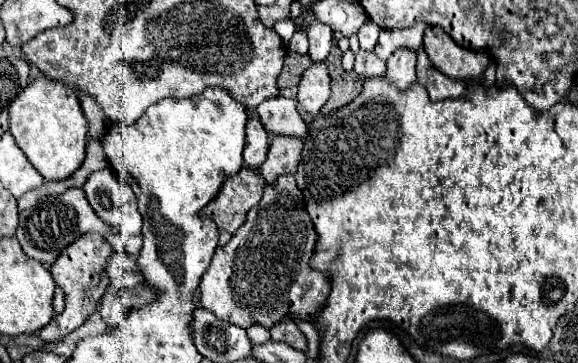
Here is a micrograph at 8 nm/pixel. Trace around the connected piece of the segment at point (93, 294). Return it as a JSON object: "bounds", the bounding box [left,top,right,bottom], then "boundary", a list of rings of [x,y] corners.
{"bounds":[38,232,114,344],"boundary":[[[88,232],[88,234],[80,236],[68,248],[64,248],[64,252],[60,252],[58,260],[50,266],[50,272],[52,272],[54,282],[66,294],[66,310],[62,314],[58,314],[52,320],[52,324],[48,324],[46,328],[42,328],[38,332],[38,338],[42,342],[46,342],[46,344],[62,342],[70,332],[80,328],[88,320],[88,316],[92,316],[98,310],[98,302],[102,300],[106,288],[110,286],[110,278],[106,274],[106,266],[110,262],[112,252],[114,252],[112,244],[108,240],[104,240],[98,232]]]}

